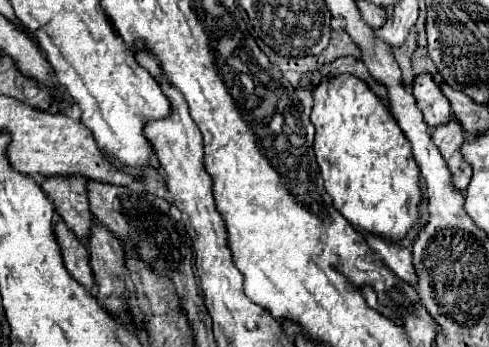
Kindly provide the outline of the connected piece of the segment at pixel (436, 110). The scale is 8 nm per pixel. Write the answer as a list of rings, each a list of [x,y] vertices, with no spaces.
[[[430,74],[416,76],[416,80],[412,84],[412,94],[414,94],[418,108],[422,110],[428,126],[444,126],[454,118],[448,98],[442,94],[440,86],[434,82],[434,78]]]

